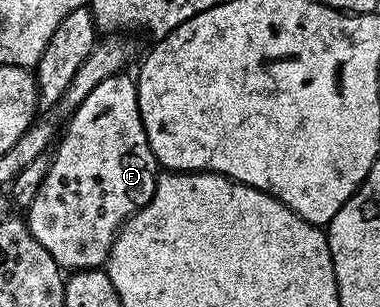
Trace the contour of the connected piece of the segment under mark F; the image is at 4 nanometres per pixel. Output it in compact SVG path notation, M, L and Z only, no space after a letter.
M122 73L99 81L69 116L56 147L52 152L51 169L47 169L47 177L43 185L39 185L39 193L35 193L35 201L27 208L29 228L35 241L39 241L66 272L104 268L121 226L151 201L159 174L159 164L147 141L139 113L136 78Z

